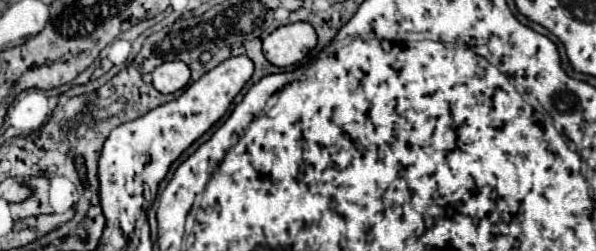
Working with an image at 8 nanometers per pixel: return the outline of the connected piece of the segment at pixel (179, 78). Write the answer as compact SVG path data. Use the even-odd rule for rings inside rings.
M170 61L156 67L152 73L152 85L160 93L176 93L184 89L190 81L190 67L182 61Z

